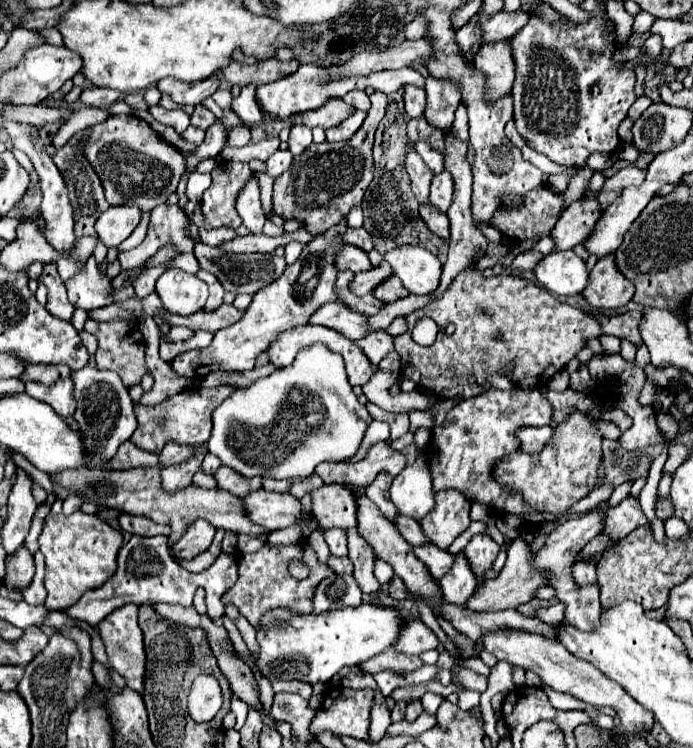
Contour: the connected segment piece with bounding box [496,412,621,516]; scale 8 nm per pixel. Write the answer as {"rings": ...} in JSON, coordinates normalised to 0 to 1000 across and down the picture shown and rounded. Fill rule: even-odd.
{"rings":[[[828,551],[817,564],[802,570],[802,586],[797,586],[797,591],[791,591],[791,596],[779,607],[736,607],[727,618],[722,618],[716,636],[722,639],[722,644],[727,644],[727,650],[750,655],[756,660],[756,671],[773,676],[773,682],[814,690],[820,687],[825,674],[848,663],[863,644],[863,623],[872,612],[870,584],[892,587],[895,582],[896,576],[889,568],[869,561],[857,567],[846,553]]]}

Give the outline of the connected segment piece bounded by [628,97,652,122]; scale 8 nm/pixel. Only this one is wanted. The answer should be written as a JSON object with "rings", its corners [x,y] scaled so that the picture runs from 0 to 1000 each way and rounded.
{"rings":[[[922,130],[911,142],[906,150],[908,156],[916,163],[938,139],[941,139],[941,134],[937,130]]]}

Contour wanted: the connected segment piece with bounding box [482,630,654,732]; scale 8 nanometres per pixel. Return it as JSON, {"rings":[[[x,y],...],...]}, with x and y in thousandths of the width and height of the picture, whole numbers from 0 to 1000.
{"rings":[[[719,842],[713,848],[696,848],[698,850],[698,866],[707,869],[719,882],[730,882],[739,885],[742,890],[750,890],[756,896],[768,896],[773,898],[782,912],[788,917],[794,917],[802,925],[820,925],[825,930],[831,930],[834,936],[851,941],[851,944],[880,944],[895,955],[898,971],[912,979],[912,976],[941,976],[944,971],[944,960],[941,955],[935,955],[935,949],[929,949],[924,941],[915,939],[912,930],[906,930],[906,925],[900,925],[889,912],[883,912],[877,904],[872,904],[866,896],[860,896],[860,890],[854,890],[846,882],[831,880],[828,874],[823,874],[820,869],[814,869],[814,864],[808,858],[797,858],[785,850],[776,848],[762,848],[762,845],[745,845],[745,842]]]}

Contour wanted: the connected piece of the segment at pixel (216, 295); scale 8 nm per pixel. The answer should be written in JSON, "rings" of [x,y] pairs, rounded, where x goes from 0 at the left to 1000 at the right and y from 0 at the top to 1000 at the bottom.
{"rings":[[[289,361],[286,369],[289,369],[289,372],[300,380],[300,385],[303,385],[303,396],[300,396],[300,404],[297,404],[293,413],[297,416],[312,414],[312,412],[320,406],[320,398],[323,398],[323,385],[320,385],[320,380],[309,372],[309,366],[303,366],[303,364],[297,364],[297,361]]]}

